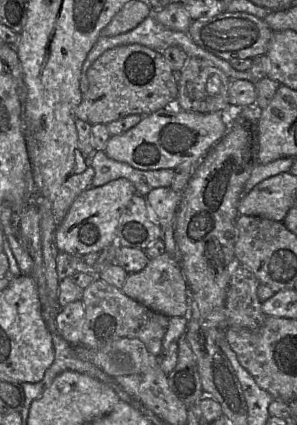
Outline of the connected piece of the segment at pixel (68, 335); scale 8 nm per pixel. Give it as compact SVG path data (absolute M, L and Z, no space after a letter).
M82 301L61 307L55 315L56 331L69 344L80 345L83 338L85 309Z

